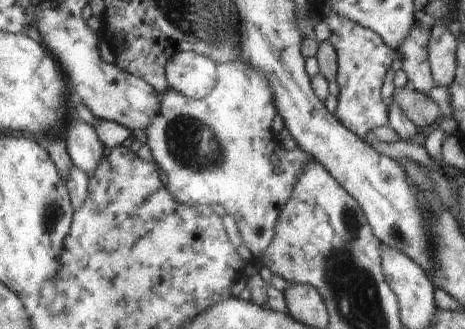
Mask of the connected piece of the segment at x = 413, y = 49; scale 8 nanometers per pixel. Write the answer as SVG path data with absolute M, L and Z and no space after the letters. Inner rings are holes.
M416 19L405 41L399 44L402 68L408 77L408 85L421 93L427 93L435 86L428 62L428 41L430 28L421 25Z

